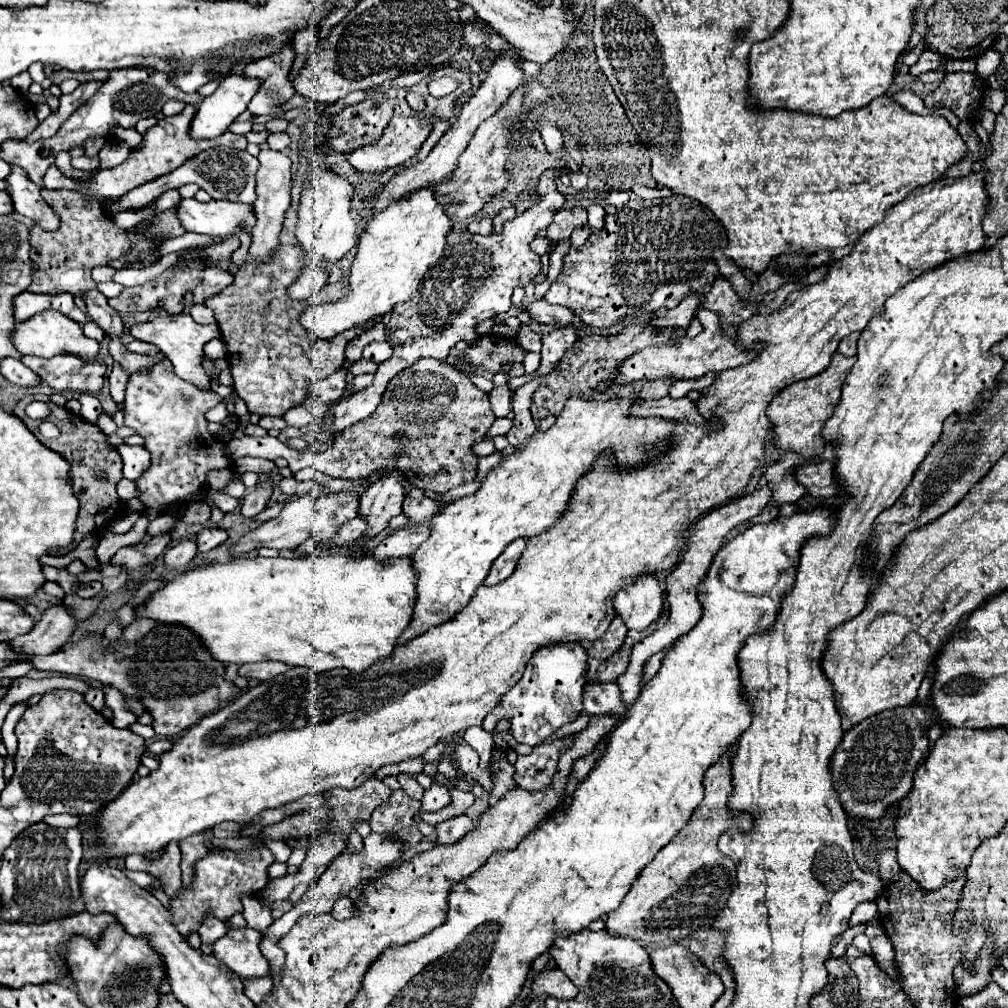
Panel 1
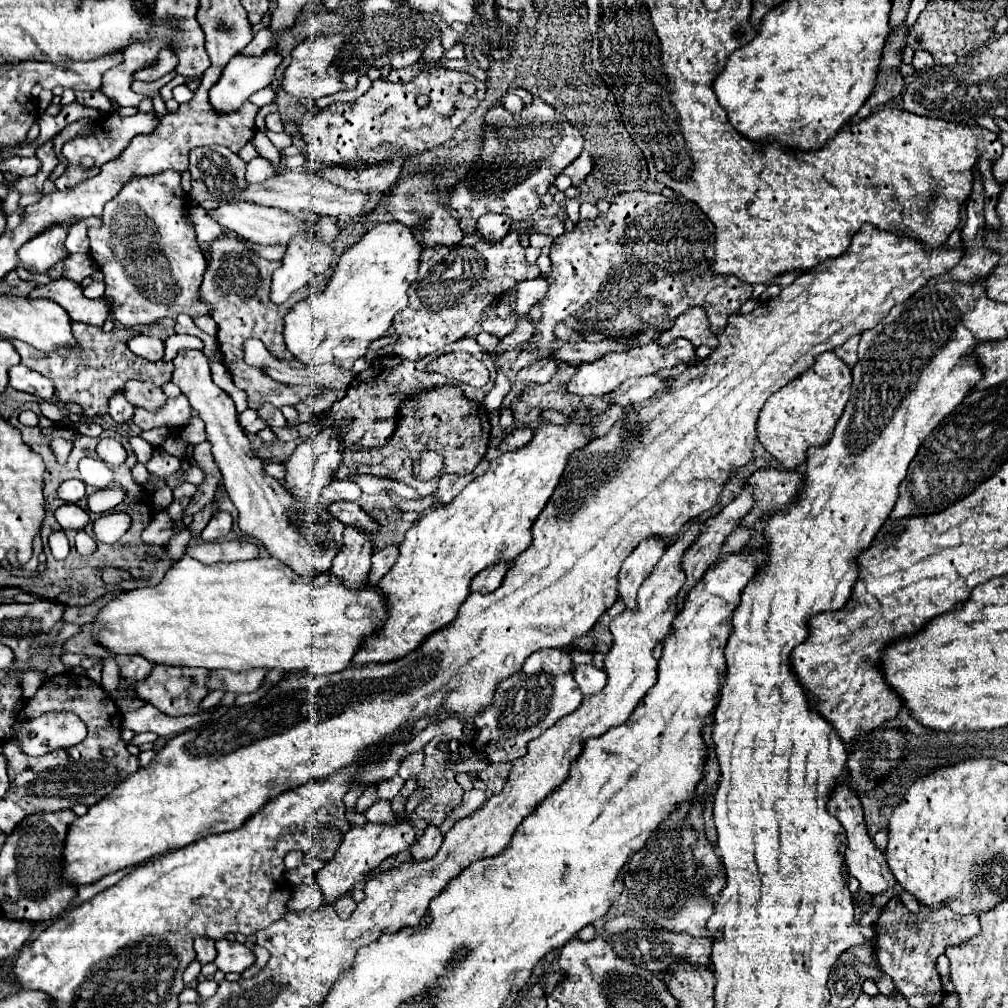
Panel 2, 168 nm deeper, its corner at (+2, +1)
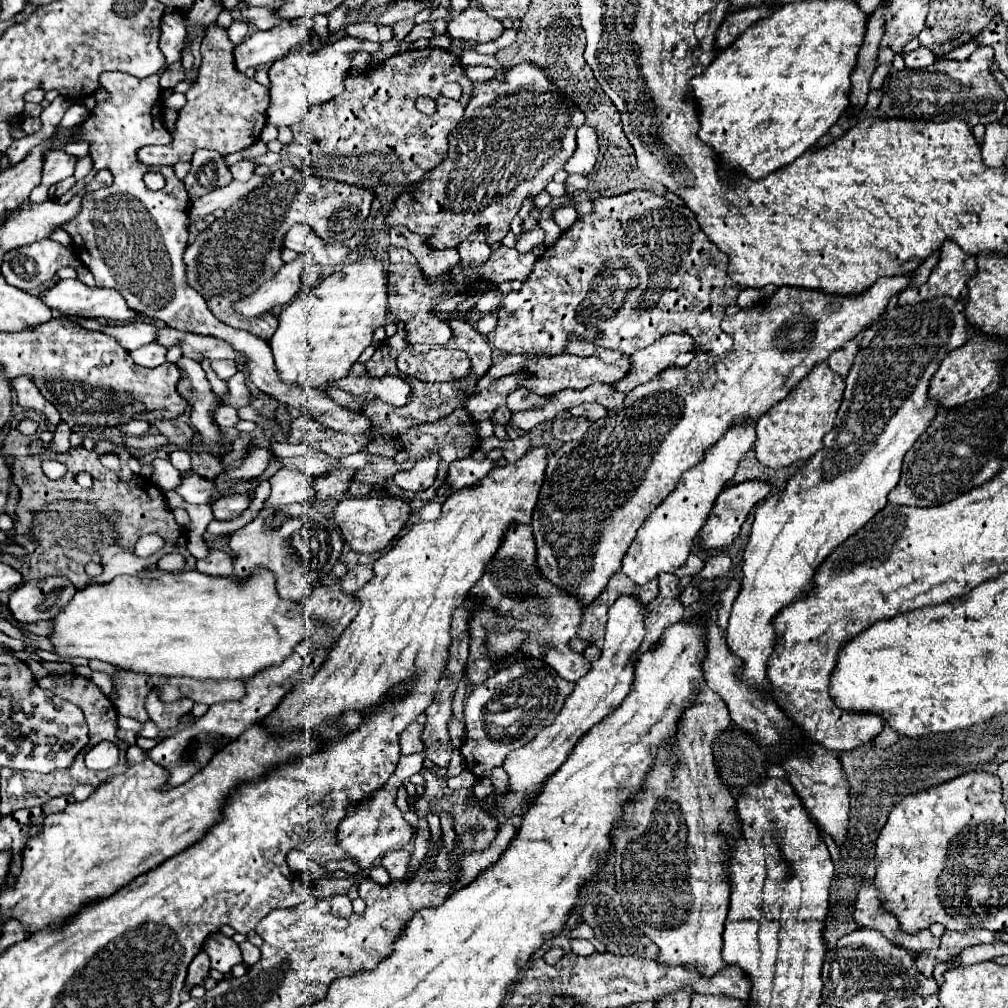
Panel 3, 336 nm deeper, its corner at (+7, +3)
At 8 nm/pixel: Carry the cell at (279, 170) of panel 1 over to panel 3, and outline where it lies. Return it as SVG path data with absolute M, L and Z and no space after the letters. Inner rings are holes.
M242 160L242 162L236 162L234 166L230 166L230 172L232 172L234 180L246 182L254 174L254 168L256 168L256 164L252 164L250 160Z

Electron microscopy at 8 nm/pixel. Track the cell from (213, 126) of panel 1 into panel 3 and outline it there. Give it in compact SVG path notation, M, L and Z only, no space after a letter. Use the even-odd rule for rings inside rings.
M296 18L294 22L282 22L268 32L254 32L234 48L236 70L246 72L248 68L268 66L274 60L284 58L292 48L300 46L310 36L312 28L312 18Z

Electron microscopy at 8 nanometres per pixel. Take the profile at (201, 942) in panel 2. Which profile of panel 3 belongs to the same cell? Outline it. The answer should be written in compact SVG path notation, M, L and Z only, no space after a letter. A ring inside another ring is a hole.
M204 950L200 954L196 954L196 958L192 960L192 964L188 966L188 976L186 976L186 988L198 986L204 982L204 978L208 976L210 970L210 962L208 962L208 954L204 954Z

